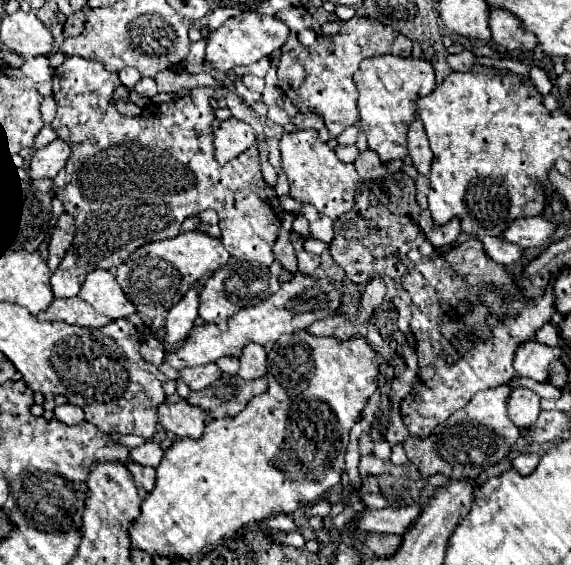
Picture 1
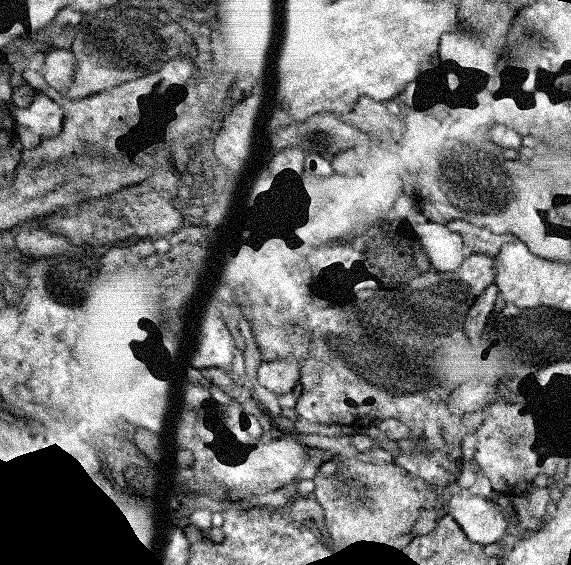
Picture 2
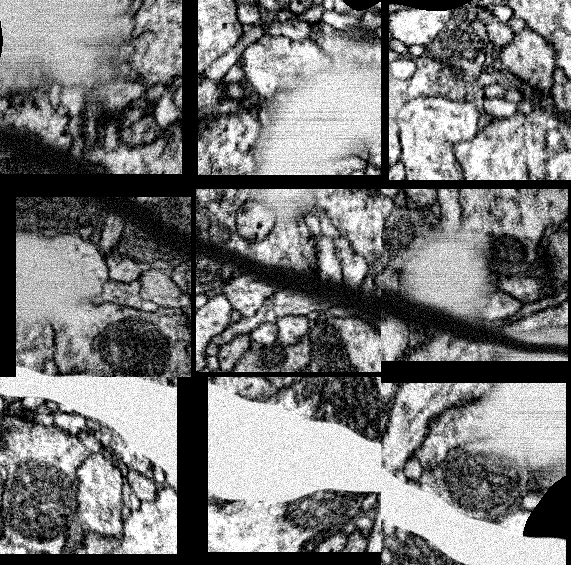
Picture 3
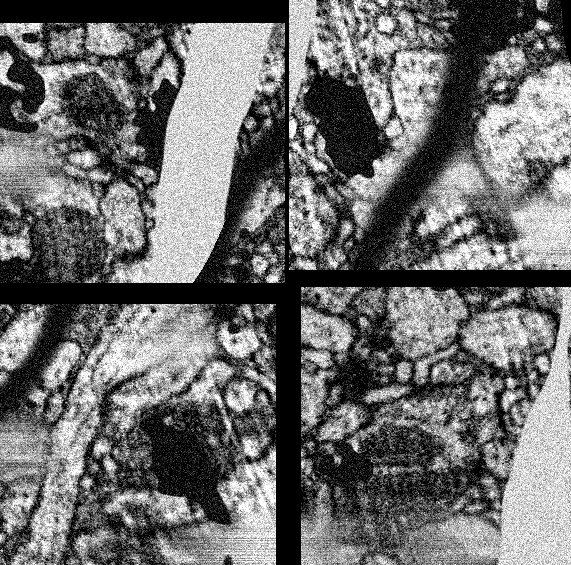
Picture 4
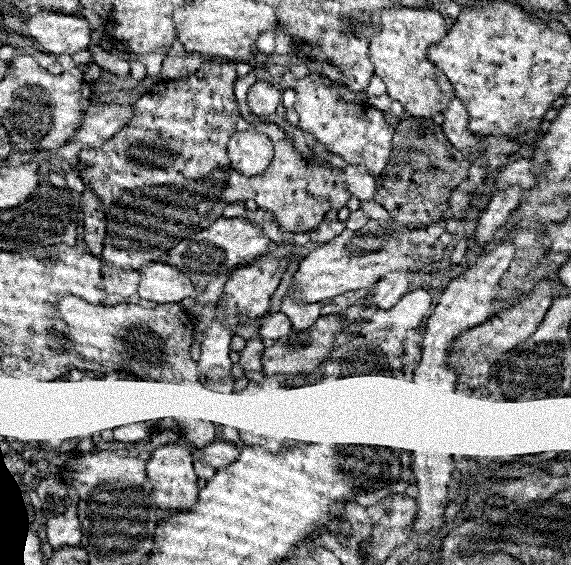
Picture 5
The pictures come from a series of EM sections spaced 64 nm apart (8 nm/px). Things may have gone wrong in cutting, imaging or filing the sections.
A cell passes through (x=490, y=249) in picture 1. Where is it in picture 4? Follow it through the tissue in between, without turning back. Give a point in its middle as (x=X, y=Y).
(x=453, y=203)

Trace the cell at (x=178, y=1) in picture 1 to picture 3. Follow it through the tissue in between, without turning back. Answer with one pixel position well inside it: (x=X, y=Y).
(x=248, y=14)

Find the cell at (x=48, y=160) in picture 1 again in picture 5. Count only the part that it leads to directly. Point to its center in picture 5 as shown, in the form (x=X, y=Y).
(x=102, y=122)

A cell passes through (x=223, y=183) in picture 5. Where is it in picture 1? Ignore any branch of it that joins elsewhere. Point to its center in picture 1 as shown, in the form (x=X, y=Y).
(x=131, y=181)

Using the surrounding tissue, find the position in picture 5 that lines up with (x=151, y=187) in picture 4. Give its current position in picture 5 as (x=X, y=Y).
(x=204, y=449)

